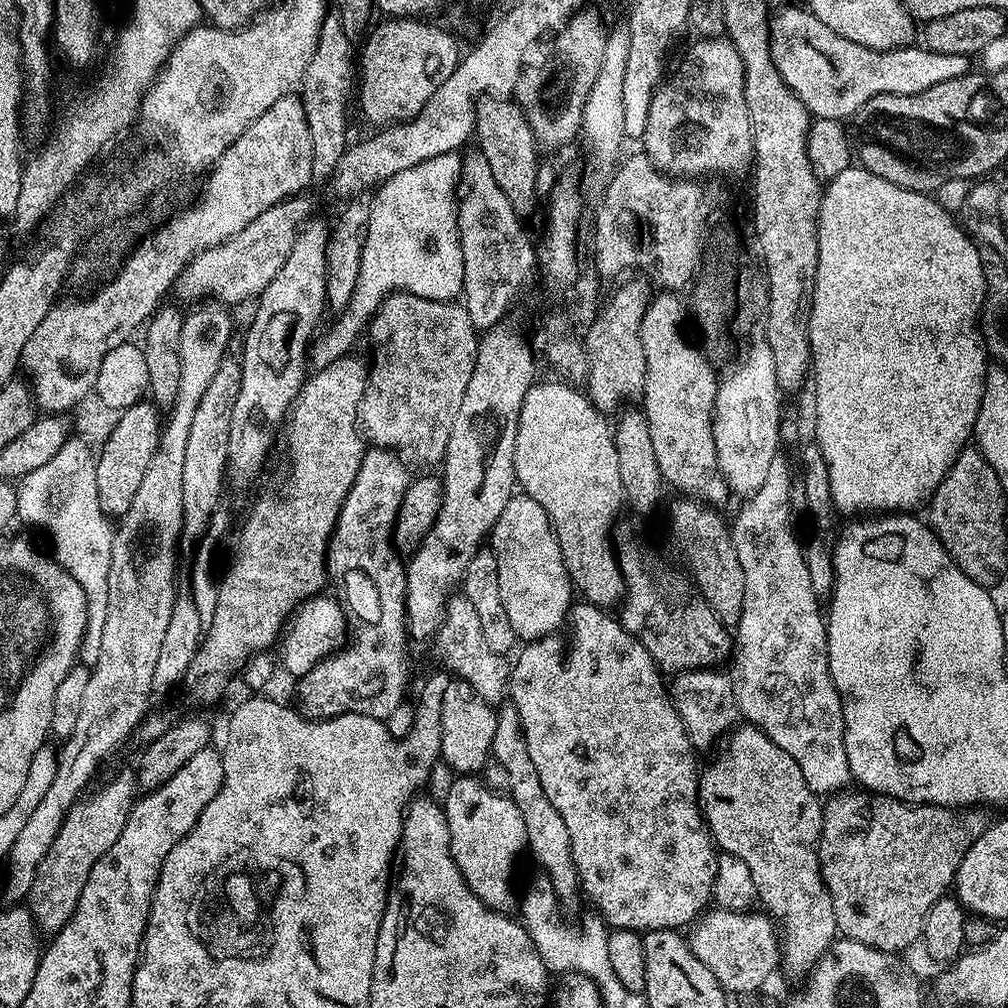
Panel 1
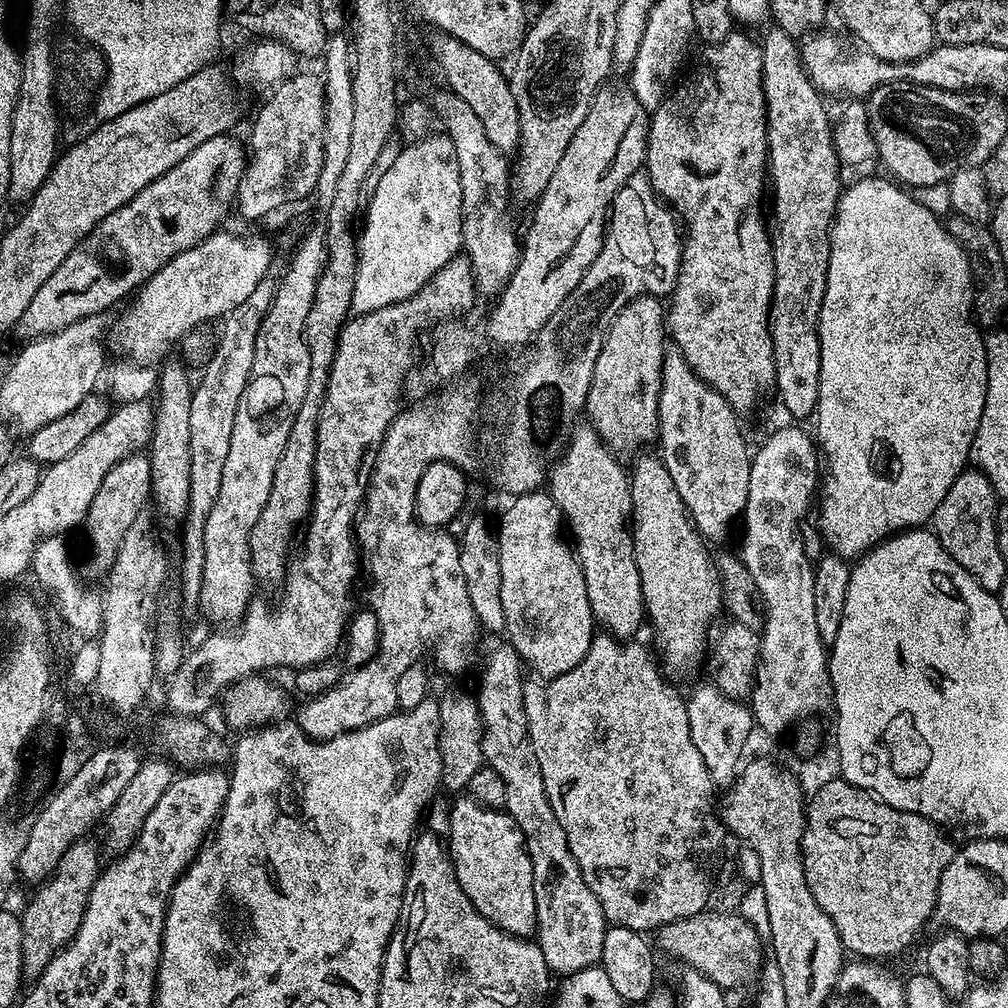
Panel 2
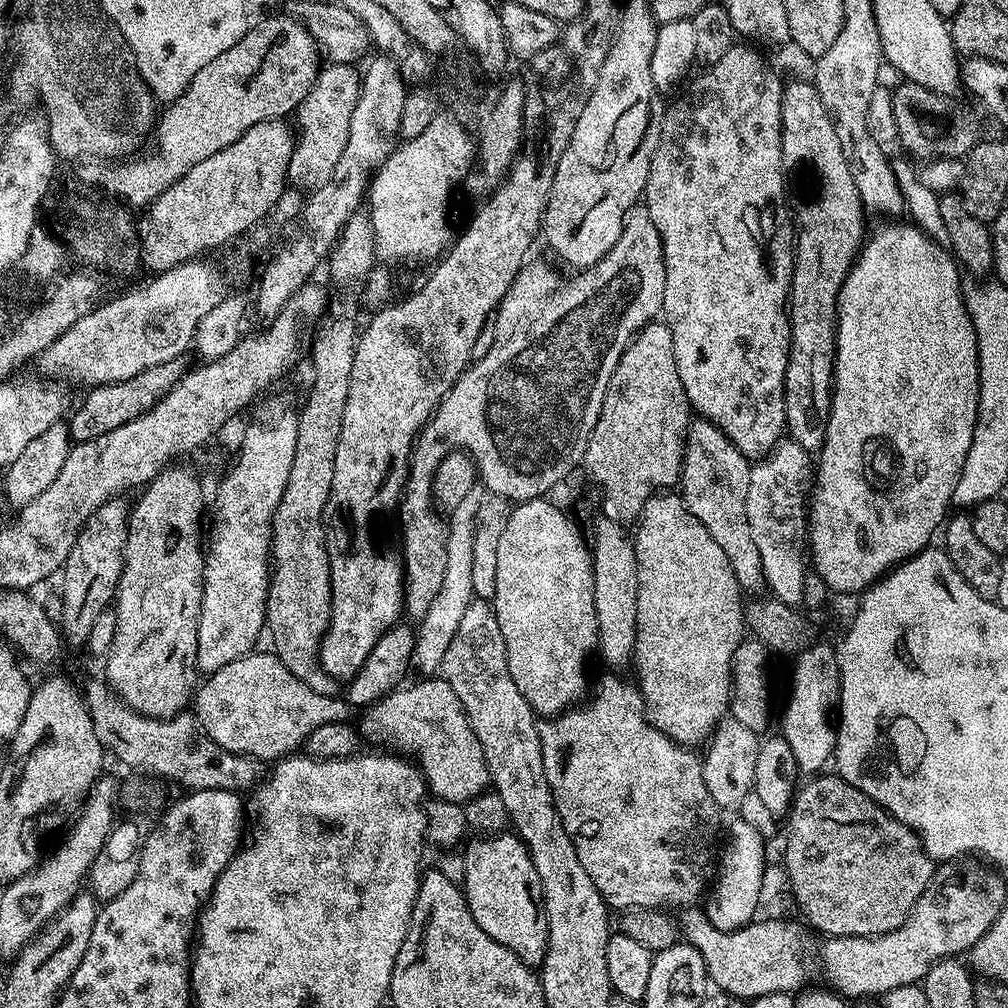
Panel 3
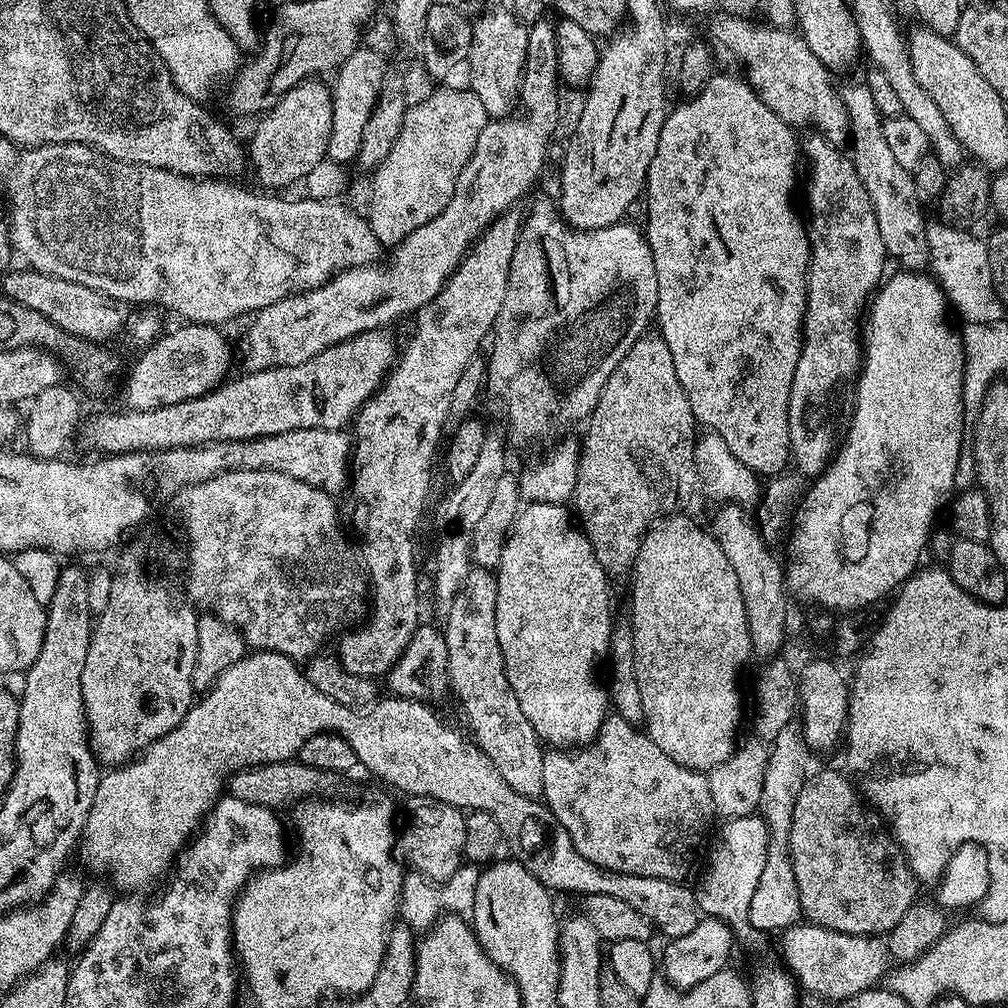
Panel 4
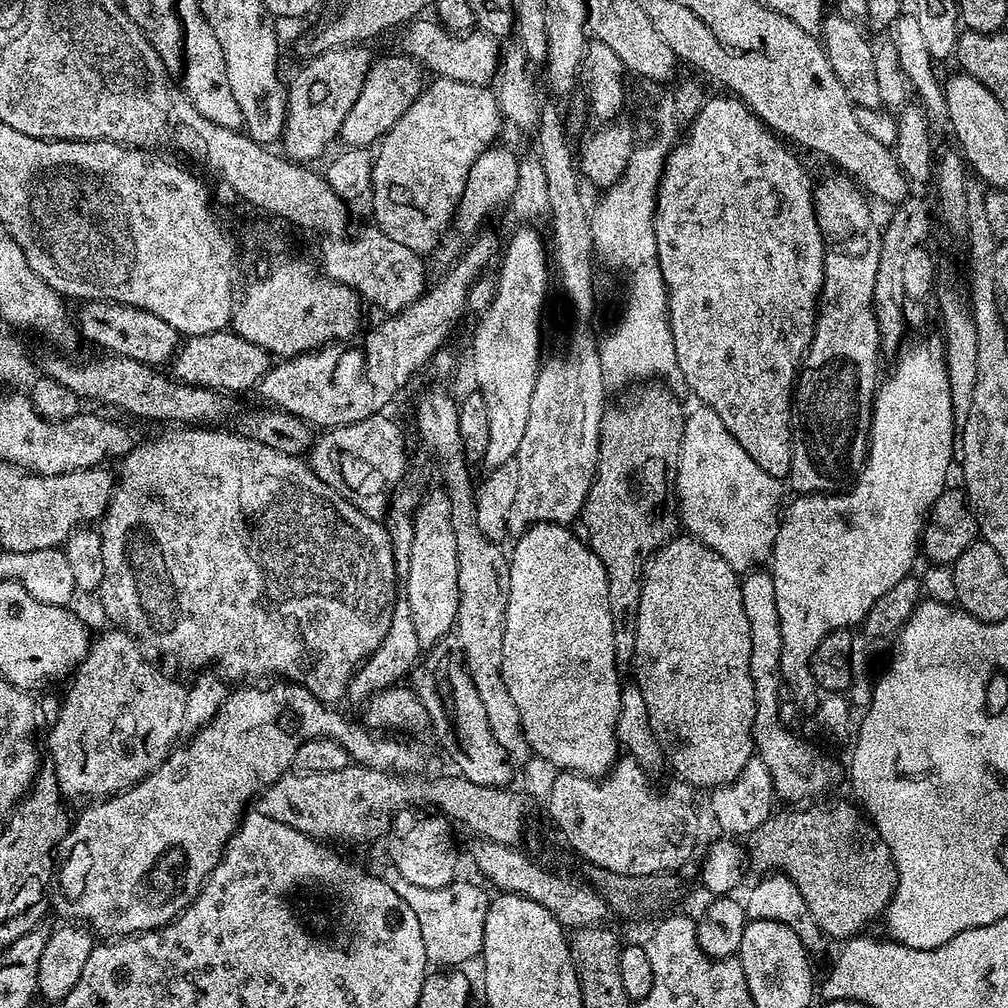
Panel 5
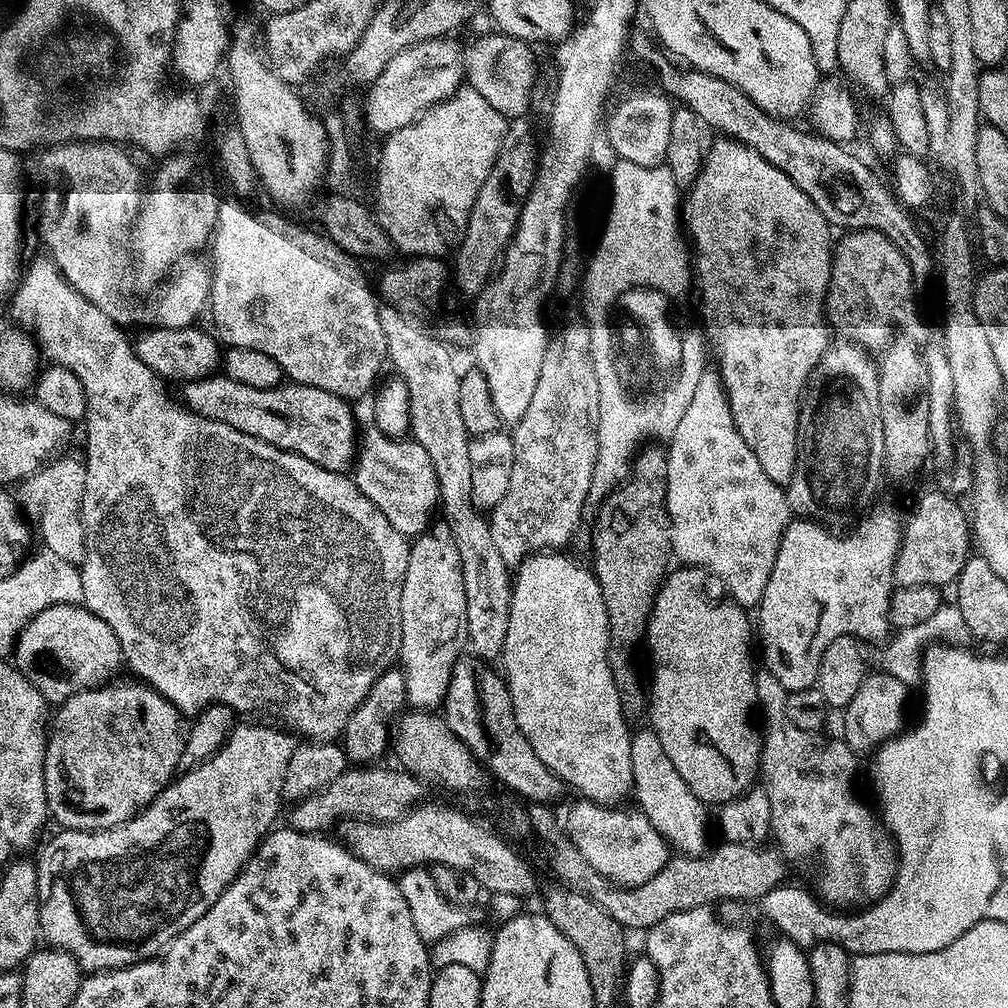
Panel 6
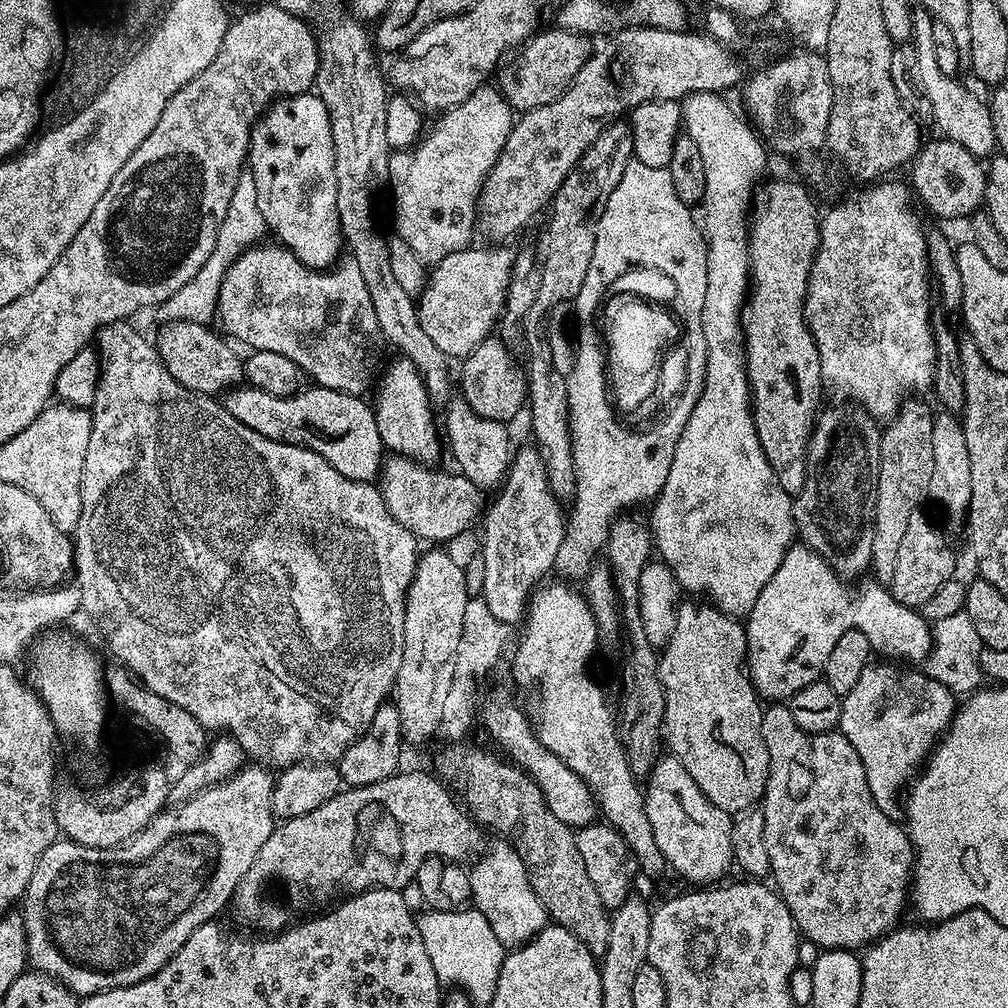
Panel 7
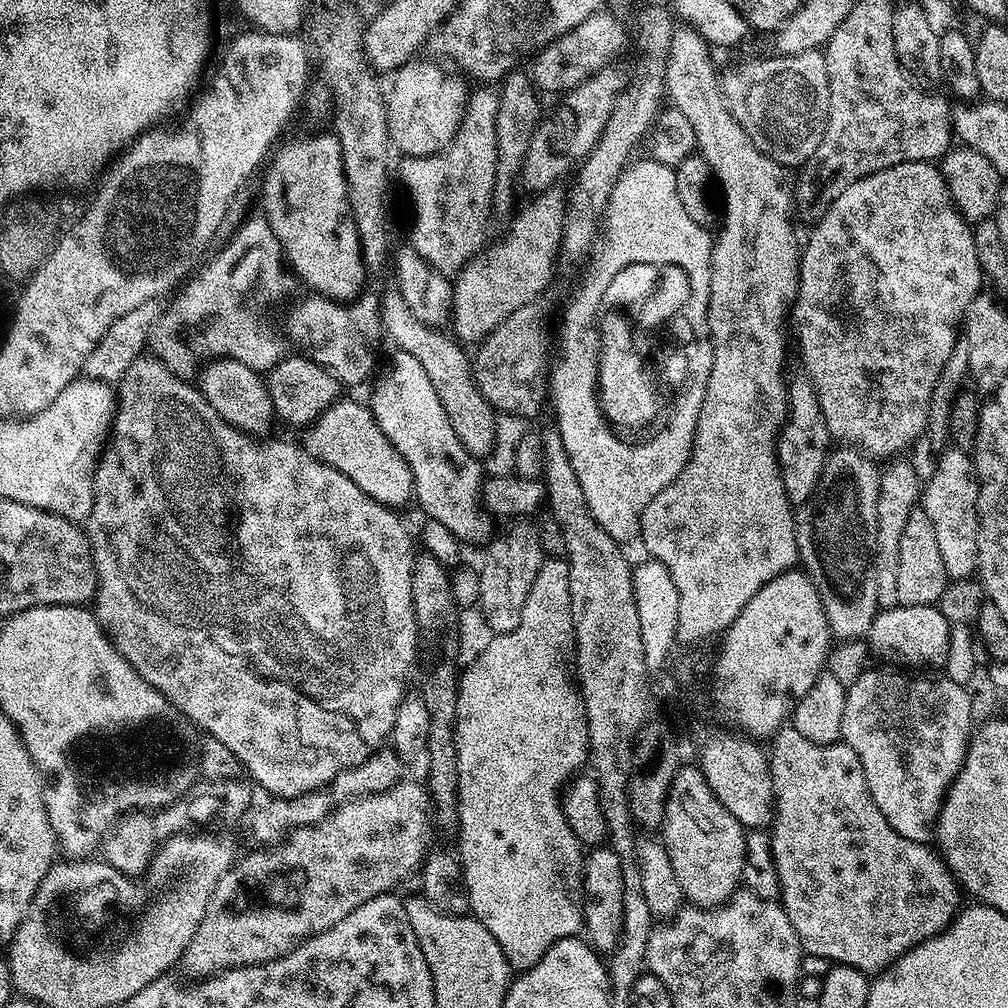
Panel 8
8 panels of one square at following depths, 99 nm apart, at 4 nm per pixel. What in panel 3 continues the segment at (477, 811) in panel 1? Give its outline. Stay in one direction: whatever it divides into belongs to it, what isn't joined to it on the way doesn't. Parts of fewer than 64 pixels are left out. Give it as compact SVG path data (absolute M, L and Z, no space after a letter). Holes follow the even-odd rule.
M504 830L499 834L484 834L478 840L472 840L468 849L463 849L465 860L464 879L462 891L468 905L470 914L494 942L506 946L518 957L523 964L539 966L544 963L546 954L546 942L548 941L548 927L546 926L546 914L544 913L544 899L542 898L542 886L538 878L538 870L534 870L534 862L528 853L528 847L523 840L511 831Z

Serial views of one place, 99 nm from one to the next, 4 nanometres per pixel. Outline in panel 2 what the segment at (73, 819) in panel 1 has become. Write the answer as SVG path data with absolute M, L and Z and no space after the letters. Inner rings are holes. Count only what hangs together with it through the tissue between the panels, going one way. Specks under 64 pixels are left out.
M91 839L79 840L66 854L52 875L35 889L32 901L22 911L20 929L22 930L22 966L28 978L40 976L50 961L69 944L82 926L90 892L100 876L102 852L91 844Z

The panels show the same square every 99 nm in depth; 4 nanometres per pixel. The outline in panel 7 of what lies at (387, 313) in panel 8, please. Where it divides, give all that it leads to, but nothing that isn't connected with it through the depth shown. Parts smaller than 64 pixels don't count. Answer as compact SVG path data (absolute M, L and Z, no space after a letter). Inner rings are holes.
M462 398L447 401L445 428L448 430L446 444L452 447L452 456L456 459L458 472L485 490L495 489L508 473L513 458L514 445L508 441L508 432L499 420L483 420Z

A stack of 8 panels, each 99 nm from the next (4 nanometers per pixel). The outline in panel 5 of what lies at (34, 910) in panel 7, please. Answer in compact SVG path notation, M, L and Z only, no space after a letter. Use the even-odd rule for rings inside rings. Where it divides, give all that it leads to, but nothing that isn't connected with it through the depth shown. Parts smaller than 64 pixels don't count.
M276 682L273 688L248 688L252 686L240 686L237 690L229 691L226 702L222 702L222 706L218 710L218 714L214 714L214 718L201 731L187 741L185 748L177 747L169 752L168 757L162 762L162 766L158 766L154 771L135 784L133 788L127 788L125 792L120 792L116 796L109 796L107 800L97 800L89 803L83 809L84 812L80 817L71 821L68 835L64 838L63 847L68 848L68 853L64 856L64 861L59 861L58 871L55 873L54 880L58 885L60 883L60 896L64 899L64 908L69 912L71 919L76 922L87 922L91 931L100 938L119 938L121 936L134 936L141 932L153 932L156 928L166 926L170 921L175 920L184 909L190 907L195 902L196 897L200 895L200 887L208 881L208 875L220 865L220 861L224 859L224 847L227 846L232 833L236 831L242 817L245 815L246 809L253 803L254 798L271 786L275 780L284 775L292 768L294 762L294 754L298 754L298 746L302 746L302 742L313 738L324 737L329 740L336 740L346 751L349 757L357 765L362 767L370 767L374 770L399 773L399 774L416 774L421 771L419 769L424 764L424 756L420 753L420 748L416 744L407 744L404 740L395 740L397 738L392 734L381 734L379 731L372 731L365 727L363 723L351 724L346 717L340 712L335 712L335 707L326 705L318 698L314 698L314 694L310 694L310 690L306 690L300 684L291 682Z

